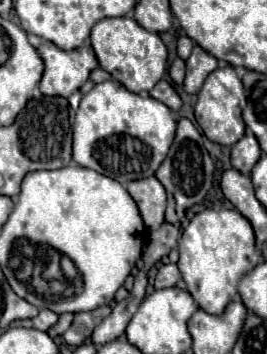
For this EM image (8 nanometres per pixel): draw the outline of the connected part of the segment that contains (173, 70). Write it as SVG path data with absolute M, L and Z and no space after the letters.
M175 58L171 68L169 68L169 76L175 84L181 84L183 82L183 76L185 76L185 62L181 58Z

